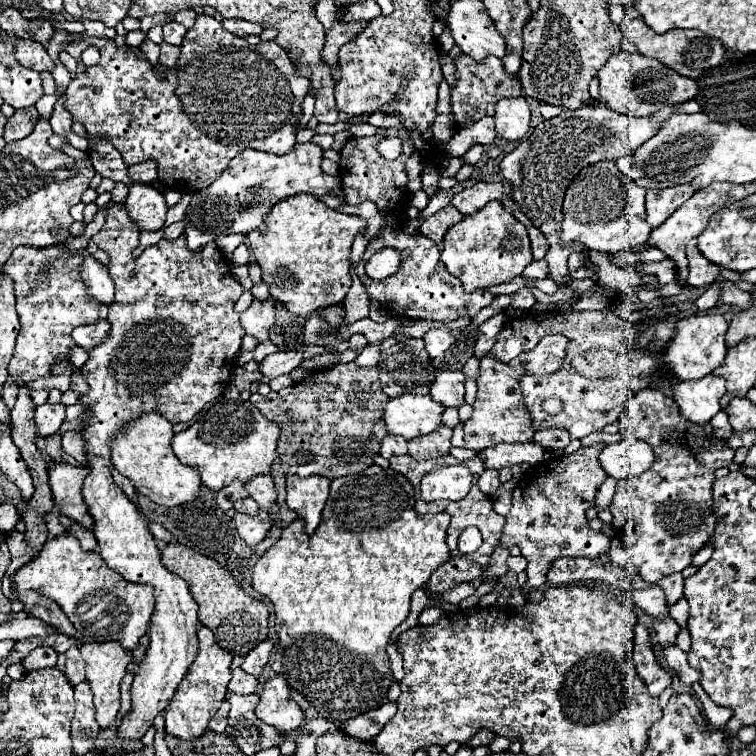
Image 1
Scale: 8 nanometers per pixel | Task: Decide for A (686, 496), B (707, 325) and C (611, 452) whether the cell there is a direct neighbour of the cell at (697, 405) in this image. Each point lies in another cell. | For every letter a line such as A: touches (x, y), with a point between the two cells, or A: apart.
A: touches (686, 417)
B: touches (695, 379)
C: apart

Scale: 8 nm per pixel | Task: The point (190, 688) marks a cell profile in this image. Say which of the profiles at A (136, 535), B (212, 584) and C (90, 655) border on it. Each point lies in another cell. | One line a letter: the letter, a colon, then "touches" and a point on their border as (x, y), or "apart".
A: touches (187, 668)
B: touches (216, 639)
C: apart

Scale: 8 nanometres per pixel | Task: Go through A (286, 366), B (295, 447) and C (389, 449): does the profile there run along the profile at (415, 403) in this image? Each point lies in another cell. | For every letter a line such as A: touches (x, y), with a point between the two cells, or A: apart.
A: apart
B: touches (382, 416)
C: touches (399, 434)

